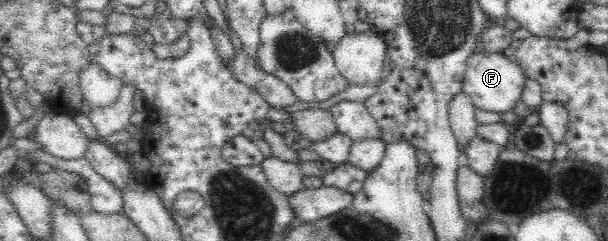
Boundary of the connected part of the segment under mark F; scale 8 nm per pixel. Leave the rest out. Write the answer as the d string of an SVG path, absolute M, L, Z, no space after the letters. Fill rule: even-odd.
M488 51L474 52L466 62L466 74L464 74L463 93L470 98L477 110L489 110L490 112L511 111L516 102L521 100L521 94L526 84L524 67L504 53Z

